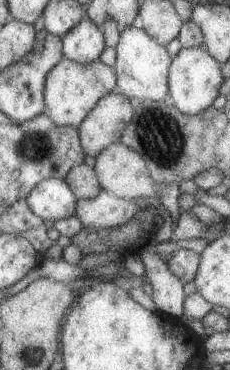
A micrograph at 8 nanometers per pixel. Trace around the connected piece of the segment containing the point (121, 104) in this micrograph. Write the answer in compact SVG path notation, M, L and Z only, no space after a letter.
M114 92L101 97L76 126L85 155L95 158L108 145L120 142L132 114L130 100L124 94Z

